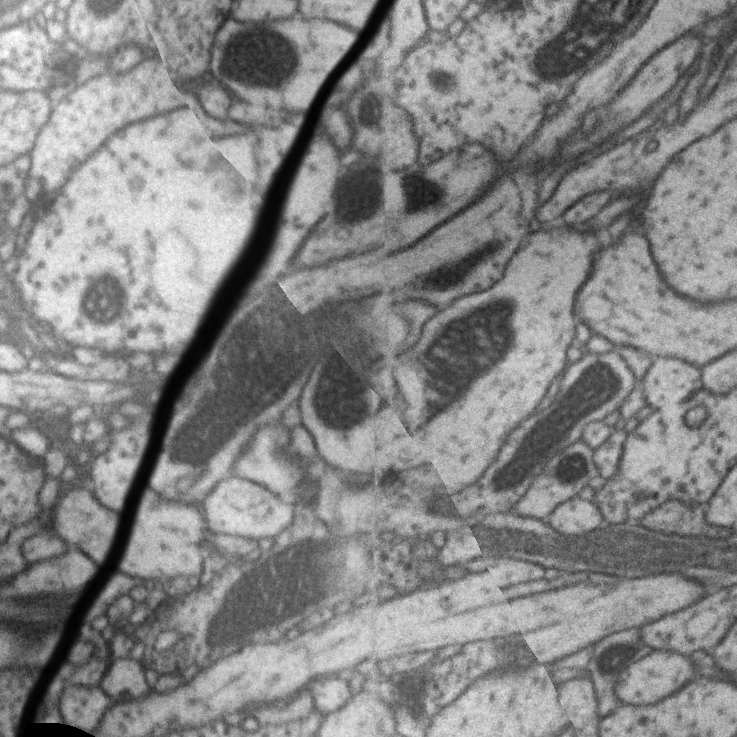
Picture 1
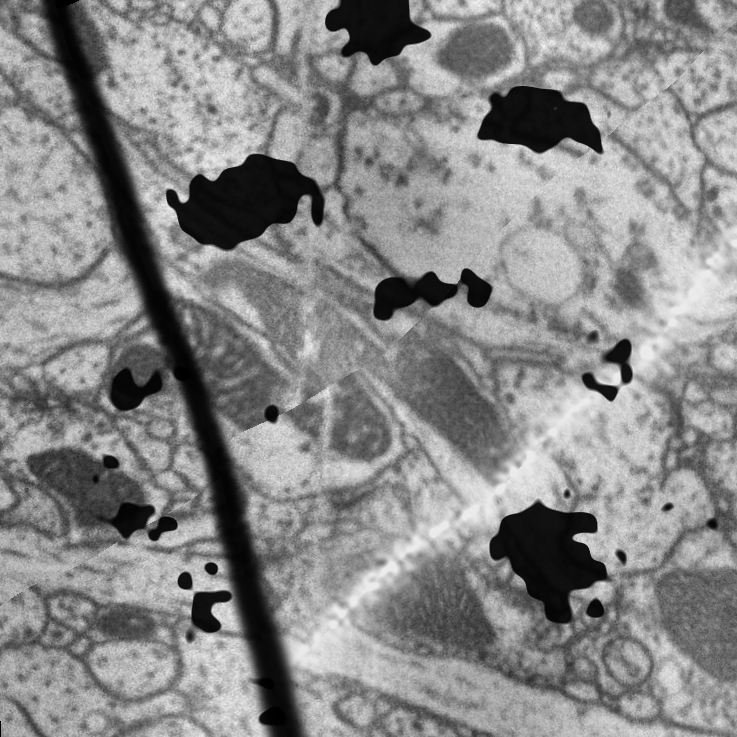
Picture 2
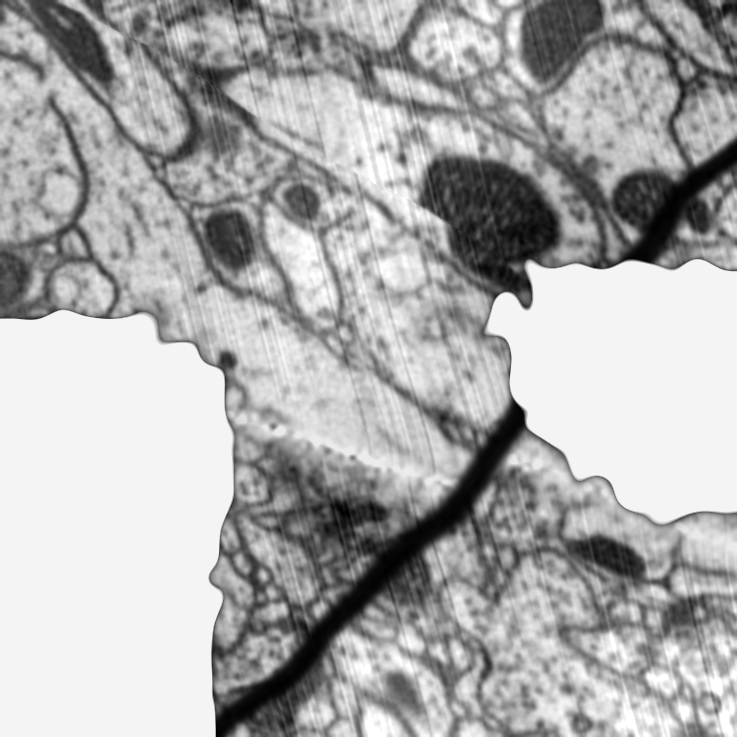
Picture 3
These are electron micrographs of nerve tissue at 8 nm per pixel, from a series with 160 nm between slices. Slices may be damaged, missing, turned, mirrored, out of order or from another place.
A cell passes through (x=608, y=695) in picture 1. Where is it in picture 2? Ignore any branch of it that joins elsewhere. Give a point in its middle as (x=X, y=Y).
(x=112, y=624)

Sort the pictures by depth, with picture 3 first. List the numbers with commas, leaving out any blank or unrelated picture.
3, 2, 1

